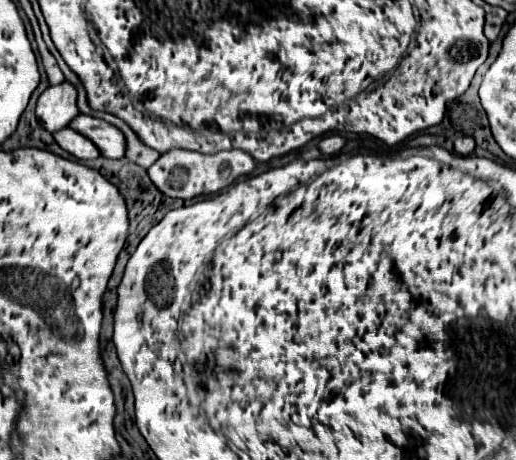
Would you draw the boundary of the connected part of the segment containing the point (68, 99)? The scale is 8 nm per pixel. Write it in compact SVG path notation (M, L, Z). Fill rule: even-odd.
M71 82L49 86L37 102L37 116L49 132L67 128L81 112L77 108L77 90Z

